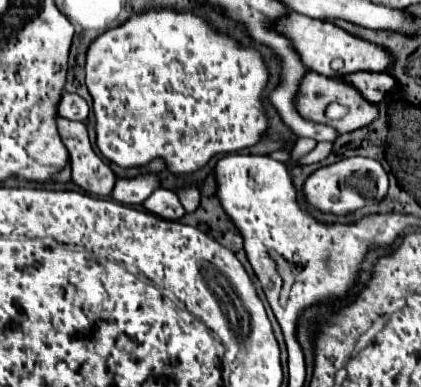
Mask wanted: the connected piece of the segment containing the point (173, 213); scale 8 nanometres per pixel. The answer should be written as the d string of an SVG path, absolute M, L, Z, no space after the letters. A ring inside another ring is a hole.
M158 189L146 199L146 209L162 219L179 220L185 215L185 210L181 205L176 193L168 189Z

